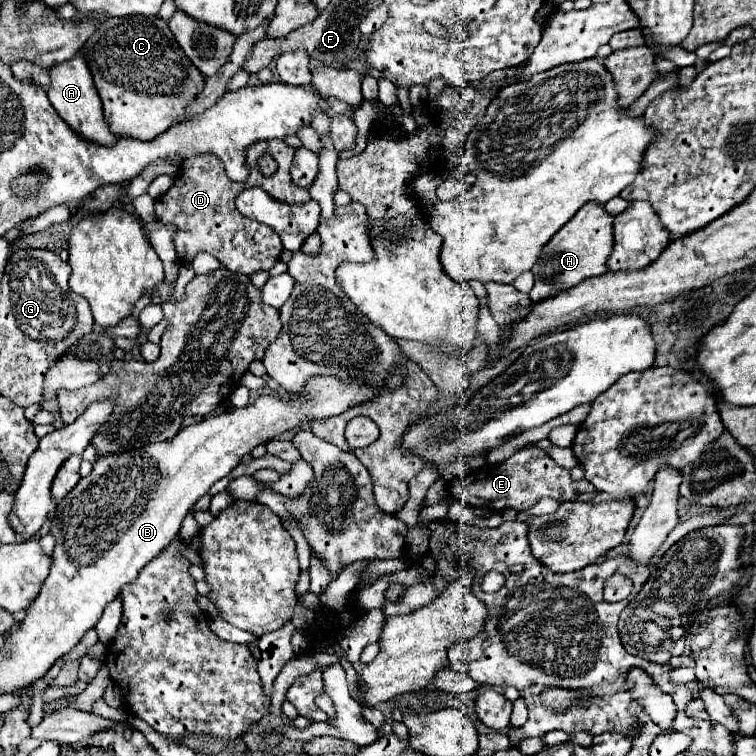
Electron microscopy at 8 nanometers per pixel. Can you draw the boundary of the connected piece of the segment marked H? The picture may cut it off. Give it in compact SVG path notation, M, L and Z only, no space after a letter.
M595 202L585 204L569 224L561 228L541 250L541 256L537 264L533 266L535 274L535 286L529 292L529 298L533 304L547 300L551 296L557 296L559 292L579 284L585 278L601 276L607 272L607 258L613 250L613 216L609 216L603 206L597 206Z

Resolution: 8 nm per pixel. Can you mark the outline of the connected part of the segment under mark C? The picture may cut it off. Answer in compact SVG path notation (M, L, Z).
M133 14L123 18L107 18L85 42L85 46L81 48L81 56L85 58L95 88L103 100L105 122L117 138L153 140L155 136L163 134L171 124L179 122L185 116L187 104L197 98L197 92L201 92L205 84L201 72L197 72L197 68L189 64L189 58L177 46L167 22L157 16Z

